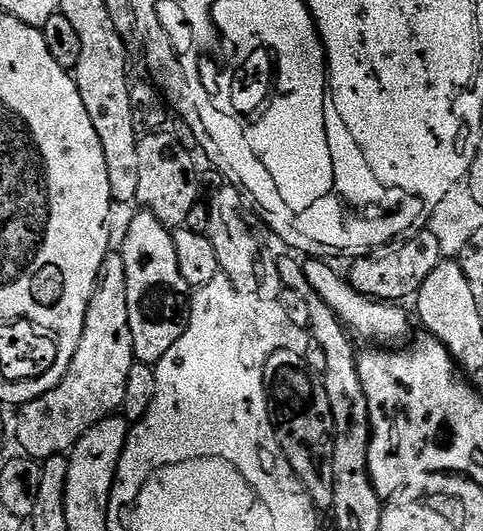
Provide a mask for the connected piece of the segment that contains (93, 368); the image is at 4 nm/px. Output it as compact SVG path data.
M121 253L107 254L98 273L98 285L84 320L80 348L55 390L27 402L17 411L18 439L21 453L30 459L45 460L74 449L100 420L121 411L124 388L128 388L128 372L136 359L132 344L132 328L128 324L128 284Z

